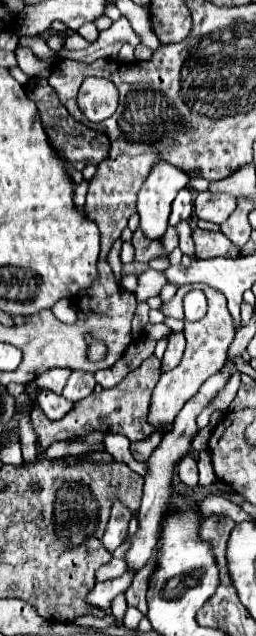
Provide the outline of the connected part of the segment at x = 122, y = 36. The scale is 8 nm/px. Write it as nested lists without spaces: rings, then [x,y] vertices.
[[[122,16],[118,22],[114,22],[109,29],[100,31],[98,40],[92,42],[88,48],[84,50],[58,50],[56,52],[56,58],[58,60],[76,60],[76,62],[84,62],[84,64],[90,64],[98,58],[106,58],[106,60],[116,60],[118,56],[118,50],[122,48],[122,44],[132,44],[132,46],[138,46],[140,39],[136,35],[136,32],[132,30],[130,22]]]

